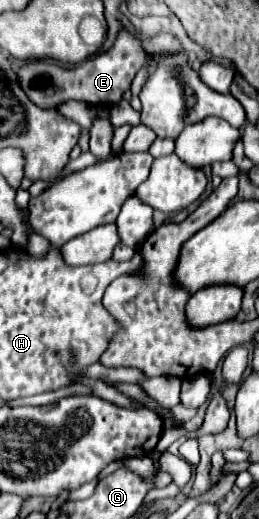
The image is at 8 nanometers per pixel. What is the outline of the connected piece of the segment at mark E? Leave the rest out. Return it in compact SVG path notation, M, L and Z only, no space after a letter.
M120 33L116 45L112 45L110 51L98 53L80 65L72 65L64 69L56 63L34 61L22 65L16 73L18 73L20 87L24 89L28 99L42 109L58 109L66 101L82 101L96 107L112 107L122 101L124 91L130 89L134 75L144 65L144 59L146 55L140 49L140 45L136 45L136 37L128 37L128 33Z

